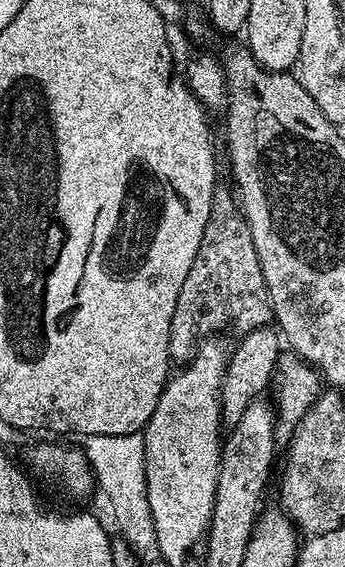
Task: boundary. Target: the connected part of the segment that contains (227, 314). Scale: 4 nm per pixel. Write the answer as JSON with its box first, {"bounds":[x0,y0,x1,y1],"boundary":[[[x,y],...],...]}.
{"bounds":[169,188,273,363],"boundary":[[[216,188],[211,200],[211,214],[207,220],[205,235],[197,251],[197,259],[193,259],[189,275],[185,275],[185,283],[181,283],[181,295],[177,295],[177,307],[173,307],[173,323],[169,327],[169,347],[171,360],[175,363],[190,362],[204,341],[219,335],[215,333],[229,328],[230,325],[236,329],[236,334],[242,335],[254,329],[270,326],[273,321],[271,299],[261,271],[261,263],[257,259],[257,247],[253,247],[253,235],[232,190],[228,189]]]}

